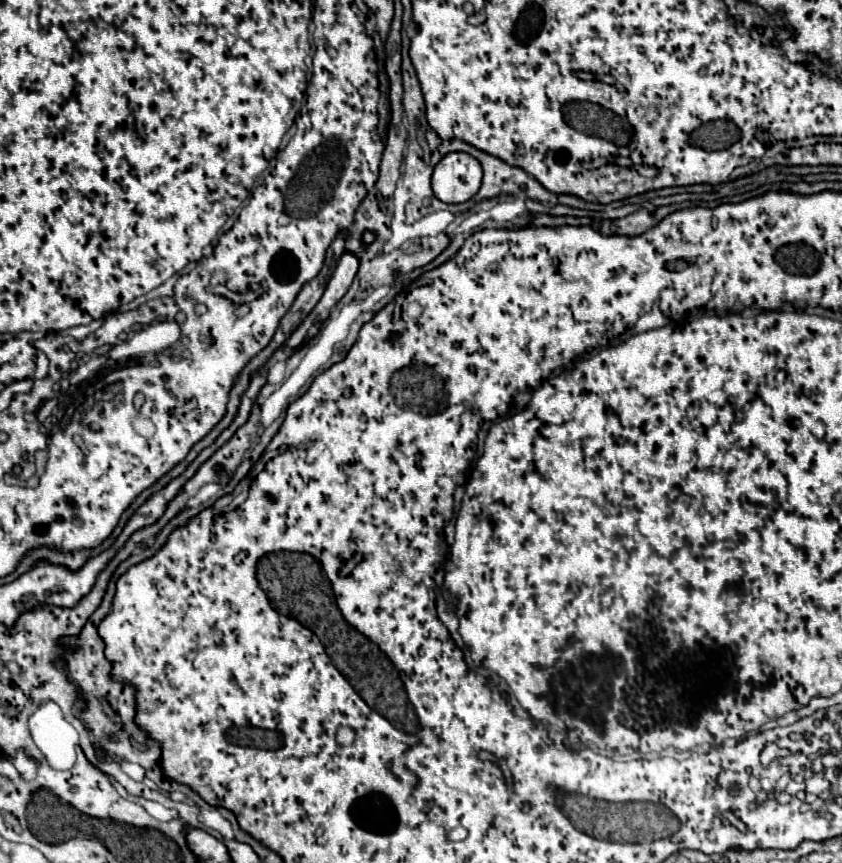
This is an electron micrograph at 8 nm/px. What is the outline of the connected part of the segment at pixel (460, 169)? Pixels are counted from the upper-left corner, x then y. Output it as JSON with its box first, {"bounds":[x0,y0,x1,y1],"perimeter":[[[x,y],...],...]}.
{"bounds":[435,153,483,203],"perimeter":[[[449,153],[435,167],[435,195],[443,203],[469,201],[481,185],[483,169],[479,161],[467,153]]]}

